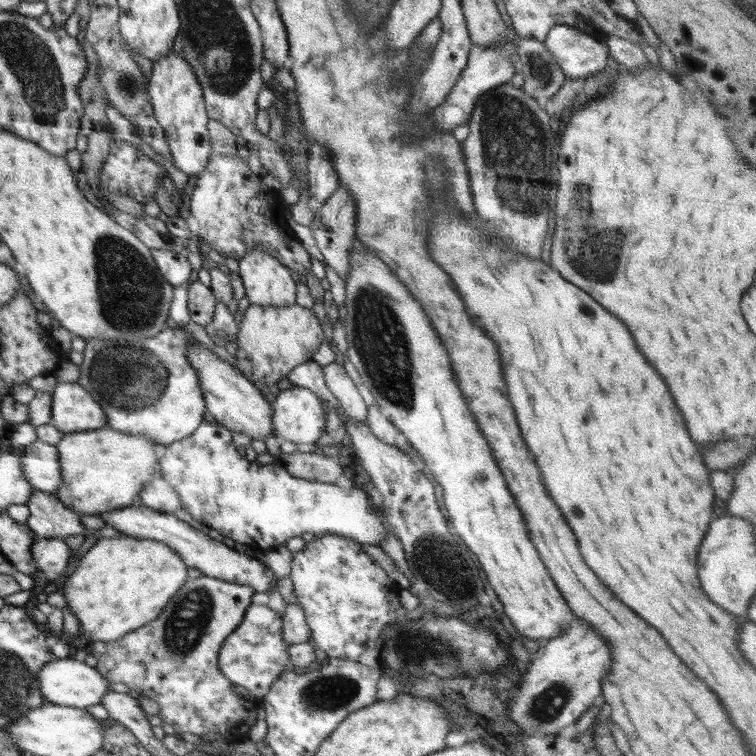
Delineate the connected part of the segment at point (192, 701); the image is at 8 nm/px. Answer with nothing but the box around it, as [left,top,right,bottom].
[89,575,259,741]

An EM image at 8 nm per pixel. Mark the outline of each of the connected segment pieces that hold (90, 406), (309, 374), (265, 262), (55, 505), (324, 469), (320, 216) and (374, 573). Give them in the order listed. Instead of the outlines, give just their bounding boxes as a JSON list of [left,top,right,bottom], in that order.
[[50,383,107,434],[286,360,343,410],[239,248,296,306],[25,490,92,540],[278,452,344,483],[310,186,357,280],[289,534,407,661]]

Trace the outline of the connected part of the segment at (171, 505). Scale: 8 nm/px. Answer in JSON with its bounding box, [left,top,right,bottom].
[136,476,181,513]

